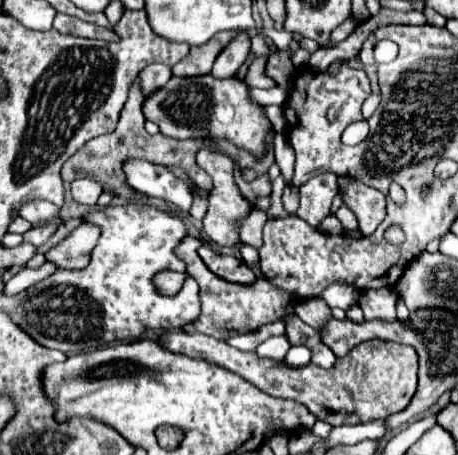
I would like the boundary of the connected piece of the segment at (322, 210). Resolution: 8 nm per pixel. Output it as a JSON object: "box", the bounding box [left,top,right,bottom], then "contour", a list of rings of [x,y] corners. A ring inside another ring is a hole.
{"box":[297,173,337,227],"contour":[[[331,173],[315,175],[299,191],[301,205],[297,209],[297,215],[305,219],[309,225],[317,227],[319,221],[329,215],[331,201],[337,195],[337,177],[333,177]]]}

